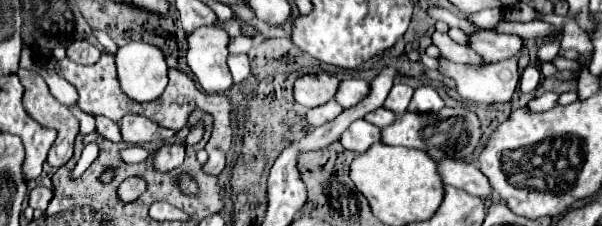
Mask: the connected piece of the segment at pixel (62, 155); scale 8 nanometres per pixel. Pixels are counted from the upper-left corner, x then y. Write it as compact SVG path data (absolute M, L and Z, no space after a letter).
M18 69L16 73L24 85L24 109L26 113L36 119L40 125L48 129L56 129L58 137L48 153L48 165L60 167L72 157L72 147L74 147L74 137L78 133L78 121L70 115L68 107L60 105L54 101L54 97L48 91L46 81L28 69Z

